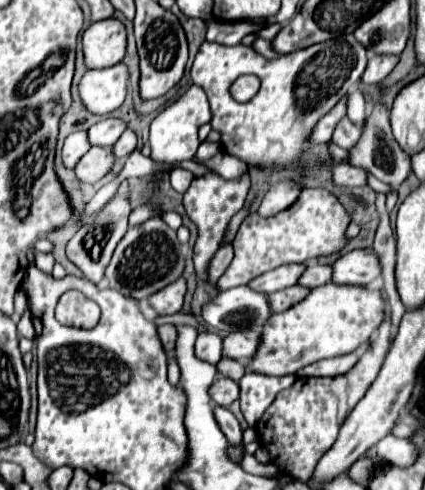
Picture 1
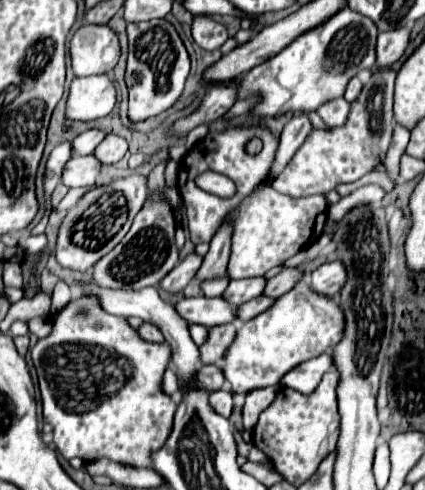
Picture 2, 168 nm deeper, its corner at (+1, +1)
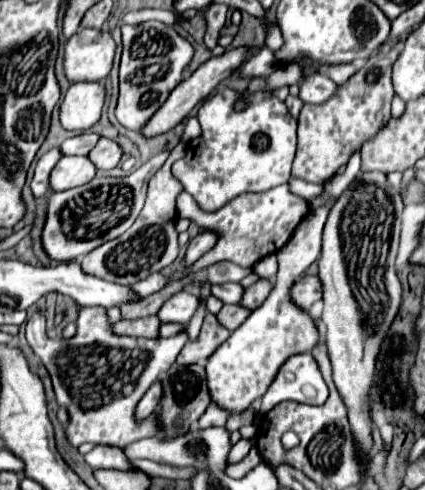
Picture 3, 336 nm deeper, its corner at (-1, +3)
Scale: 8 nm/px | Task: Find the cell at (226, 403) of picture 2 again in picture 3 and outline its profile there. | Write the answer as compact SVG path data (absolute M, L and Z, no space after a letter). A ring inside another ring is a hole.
M214 404L208 406L208 410L204 412L204 416L198 420L200 428L210 428L210 426L224 426L228 420L228 412L220 412L220 408L216 408Z

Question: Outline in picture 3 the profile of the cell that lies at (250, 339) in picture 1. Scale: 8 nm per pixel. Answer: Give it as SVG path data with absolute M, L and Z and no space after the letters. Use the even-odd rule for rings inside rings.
M208 312L208 316L204 318L202 330L198 334L196 340L188 342L182 352L176 358L176 364L180 366L190 366L190 364L204 364L210 354L230 336L230 332L216 320L214 314Z

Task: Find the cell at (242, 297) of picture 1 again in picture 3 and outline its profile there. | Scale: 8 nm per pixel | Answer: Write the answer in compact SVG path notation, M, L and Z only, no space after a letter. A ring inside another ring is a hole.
M176 292L170 296L162 308L158 310L160 322L176 322L176 324L188 324L194 310L198 308L198 296L190 292Z

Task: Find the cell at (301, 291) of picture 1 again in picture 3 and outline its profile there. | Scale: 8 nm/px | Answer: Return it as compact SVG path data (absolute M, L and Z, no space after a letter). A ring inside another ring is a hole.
M224 304L222 306L222 310L218 312L218 320L220 320L220 324L224 326L224 328L228 328L230 332L234 332L246 318L248 318L248 310L246 308L240 308L238 304Z

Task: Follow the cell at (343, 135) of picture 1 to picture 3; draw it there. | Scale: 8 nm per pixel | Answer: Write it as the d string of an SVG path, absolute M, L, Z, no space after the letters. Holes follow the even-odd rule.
M318 72L312 76L308 74L298 86L300 86L300 98L308 104L322 104L338 88L328 76L318 74Z

